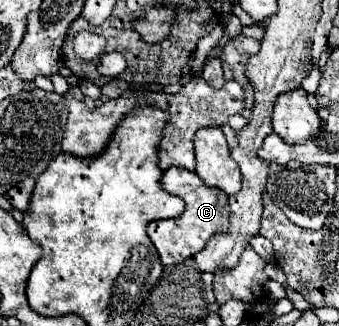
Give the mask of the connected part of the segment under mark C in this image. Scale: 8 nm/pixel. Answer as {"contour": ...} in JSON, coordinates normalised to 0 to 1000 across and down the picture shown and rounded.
{"contour":[[[501,512],[484,525],[478,543],[478,574],[543,610],[549,647],[519,666],[519,672],[490,672],[490,678],[448,678],[437,690],[437,721],[466,764],[478,813],[519,813],[537,807],[560,788],[572,788],[584,770],[602,764],[614,733],[637,715],[661,715],[673,696],[673,598],[655,592],[655,580],[625,580],[596,561],[596,549],[572,525],[549,525],[537,512]]]}

